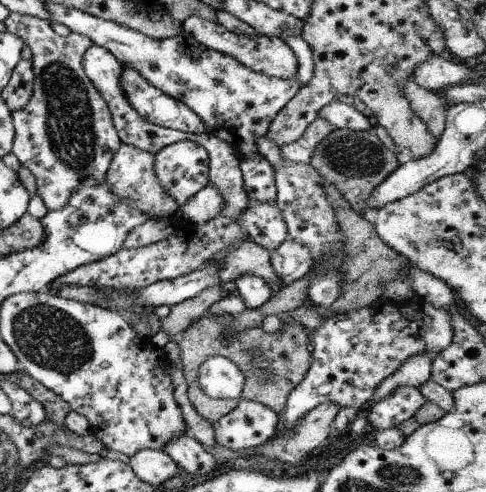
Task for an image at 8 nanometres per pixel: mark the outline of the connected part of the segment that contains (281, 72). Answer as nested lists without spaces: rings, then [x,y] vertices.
[[[189,16],[182,22],[184,34],[189,34],[197,43],[204,47],[216,50],[217,52],[231,55],[243,66],[254,70],[256,73],[263,73],[271,78],[290,79],[298,74],[298,60],[293,49],[278,36],[244,35],[226,29],[217,21],[210,21],[200,16]]]

